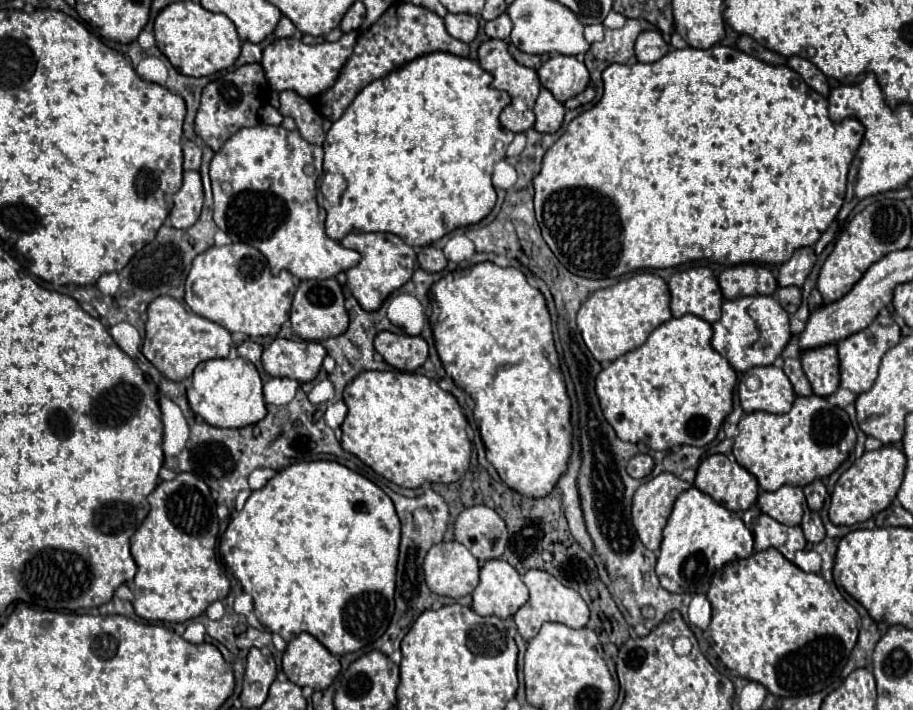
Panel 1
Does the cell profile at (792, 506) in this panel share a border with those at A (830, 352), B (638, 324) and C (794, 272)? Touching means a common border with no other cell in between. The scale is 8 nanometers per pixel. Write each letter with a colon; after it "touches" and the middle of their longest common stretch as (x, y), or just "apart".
A: apart
B: apart
C: apart

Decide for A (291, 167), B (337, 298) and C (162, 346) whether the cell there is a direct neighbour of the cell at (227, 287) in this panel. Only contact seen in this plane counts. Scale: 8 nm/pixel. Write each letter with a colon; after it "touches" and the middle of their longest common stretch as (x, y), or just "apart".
A: touches (266, 259)
B: touches (291, 301)
C: touches (206, 318)

